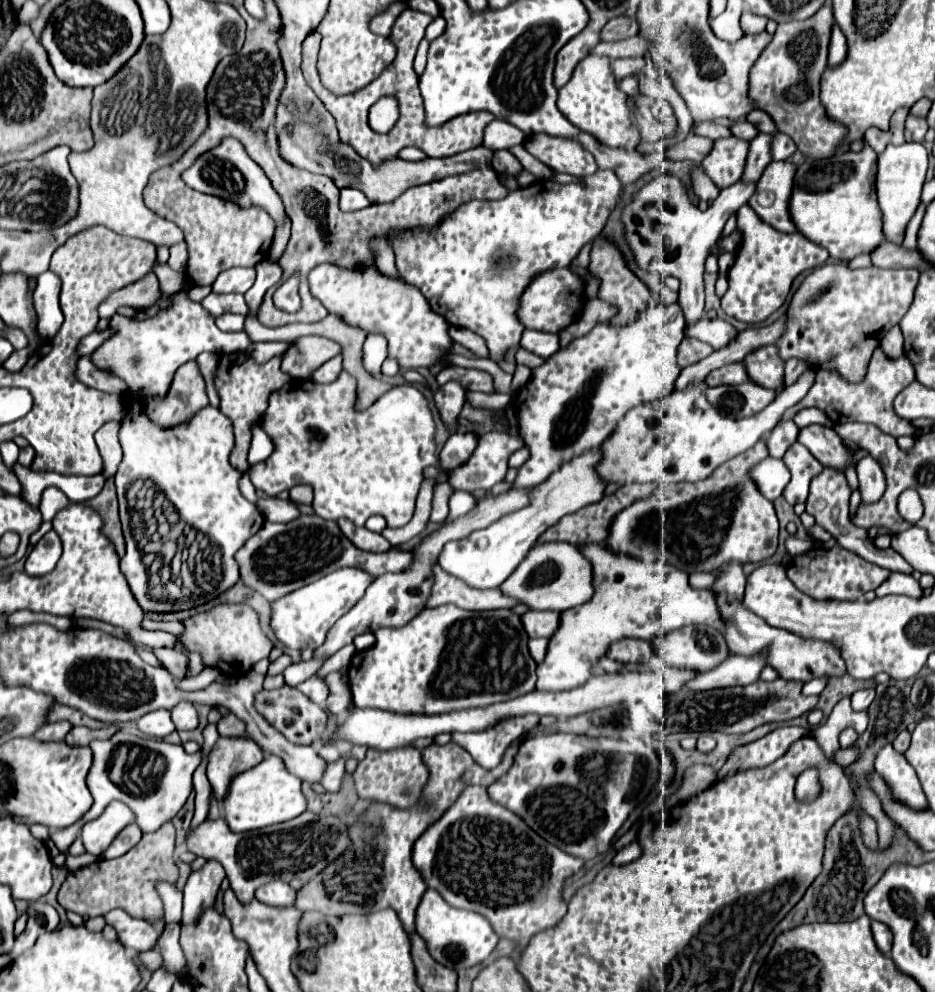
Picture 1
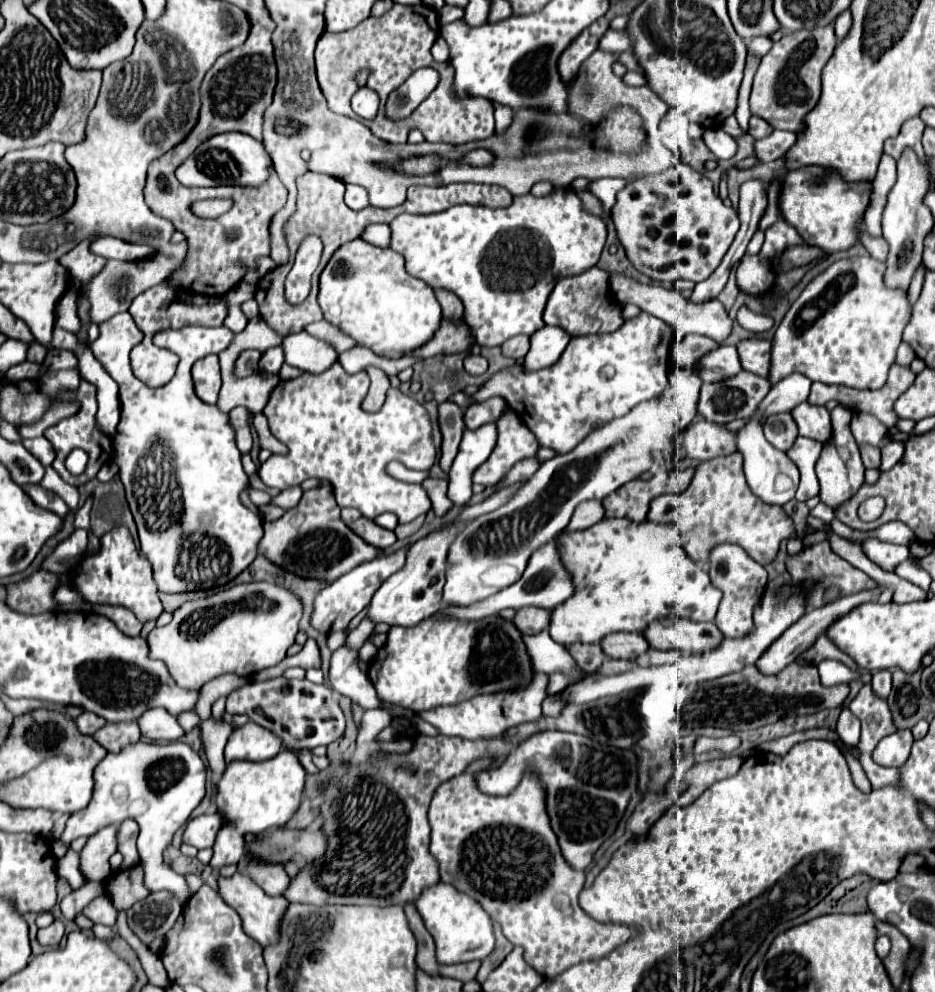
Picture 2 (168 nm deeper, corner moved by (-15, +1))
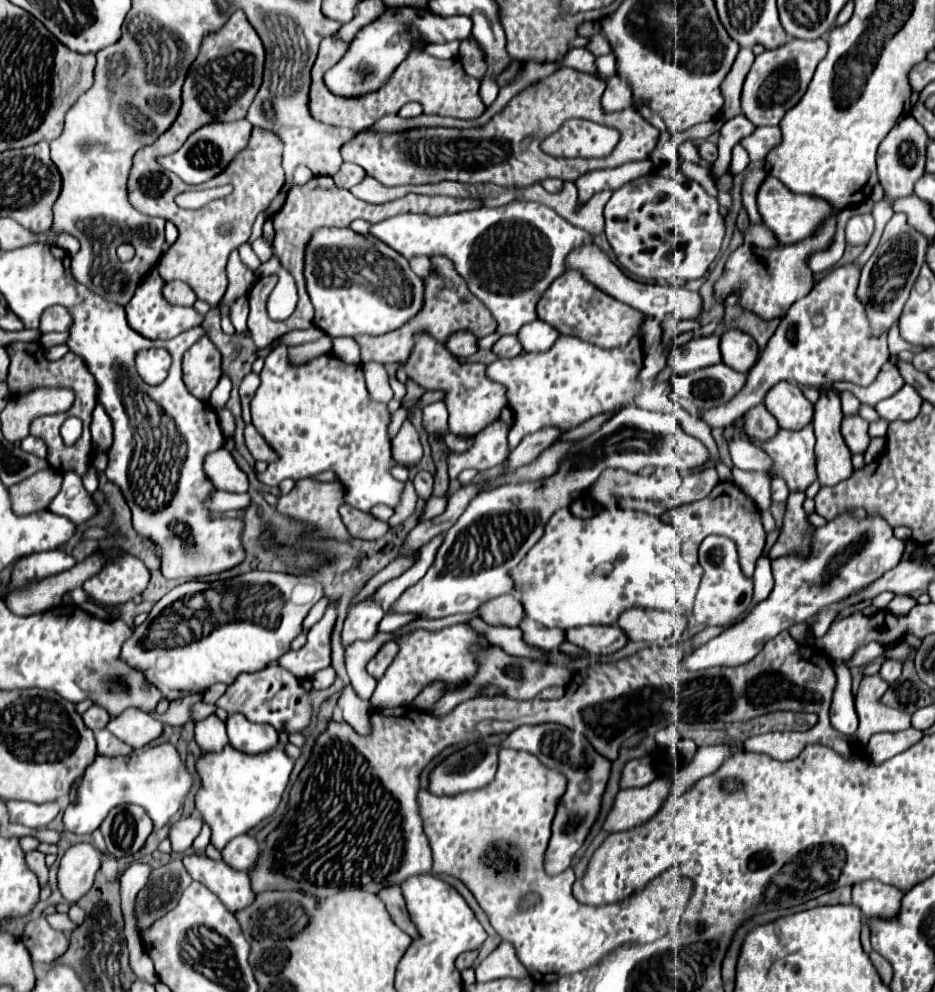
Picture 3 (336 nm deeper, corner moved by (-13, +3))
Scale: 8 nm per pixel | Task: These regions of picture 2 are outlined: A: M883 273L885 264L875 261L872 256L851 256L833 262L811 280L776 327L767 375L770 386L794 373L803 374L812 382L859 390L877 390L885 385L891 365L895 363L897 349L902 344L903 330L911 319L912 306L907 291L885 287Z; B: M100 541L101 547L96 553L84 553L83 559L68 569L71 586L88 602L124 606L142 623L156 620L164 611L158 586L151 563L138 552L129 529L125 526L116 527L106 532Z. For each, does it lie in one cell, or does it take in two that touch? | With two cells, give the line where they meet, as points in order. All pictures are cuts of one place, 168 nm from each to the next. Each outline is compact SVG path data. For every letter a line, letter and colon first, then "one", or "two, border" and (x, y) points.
A: one
B: one

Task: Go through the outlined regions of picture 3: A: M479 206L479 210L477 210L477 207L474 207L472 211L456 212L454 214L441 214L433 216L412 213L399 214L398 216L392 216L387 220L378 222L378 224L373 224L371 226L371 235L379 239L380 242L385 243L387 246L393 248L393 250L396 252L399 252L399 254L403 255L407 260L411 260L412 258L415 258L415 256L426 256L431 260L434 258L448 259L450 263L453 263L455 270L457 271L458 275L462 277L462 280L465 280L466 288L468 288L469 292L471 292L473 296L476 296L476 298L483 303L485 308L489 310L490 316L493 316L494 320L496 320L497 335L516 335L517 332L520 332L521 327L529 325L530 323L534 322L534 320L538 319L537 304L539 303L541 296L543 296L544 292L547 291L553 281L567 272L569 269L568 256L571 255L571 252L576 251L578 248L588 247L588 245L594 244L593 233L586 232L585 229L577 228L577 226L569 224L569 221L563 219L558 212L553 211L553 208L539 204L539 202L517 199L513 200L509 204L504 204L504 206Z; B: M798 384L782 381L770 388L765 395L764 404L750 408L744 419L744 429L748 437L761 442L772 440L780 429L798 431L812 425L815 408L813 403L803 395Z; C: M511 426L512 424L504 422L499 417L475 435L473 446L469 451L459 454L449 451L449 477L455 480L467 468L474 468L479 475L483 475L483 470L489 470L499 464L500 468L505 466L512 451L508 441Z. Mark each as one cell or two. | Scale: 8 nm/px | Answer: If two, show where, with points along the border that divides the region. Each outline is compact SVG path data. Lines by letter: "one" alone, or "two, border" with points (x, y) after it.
A: one
B: two, border (764, 404), (766, 409), (776, 419), (780, 428)
C: one

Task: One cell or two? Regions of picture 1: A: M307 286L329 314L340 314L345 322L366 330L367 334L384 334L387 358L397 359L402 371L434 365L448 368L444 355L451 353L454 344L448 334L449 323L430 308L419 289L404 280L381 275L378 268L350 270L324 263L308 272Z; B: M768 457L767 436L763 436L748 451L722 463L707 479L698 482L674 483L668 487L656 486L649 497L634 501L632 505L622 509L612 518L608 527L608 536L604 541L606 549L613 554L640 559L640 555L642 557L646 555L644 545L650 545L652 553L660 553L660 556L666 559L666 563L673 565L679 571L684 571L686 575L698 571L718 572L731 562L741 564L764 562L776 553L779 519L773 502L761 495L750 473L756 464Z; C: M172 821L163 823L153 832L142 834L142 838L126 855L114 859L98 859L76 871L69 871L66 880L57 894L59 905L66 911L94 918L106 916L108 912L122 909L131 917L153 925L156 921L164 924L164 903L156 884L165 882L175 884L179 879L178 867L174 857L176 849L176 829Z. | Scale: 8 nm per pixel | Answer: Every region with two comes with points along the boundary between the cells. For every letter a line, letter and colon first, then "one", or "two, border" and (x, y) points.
A: one
B: one
C: one

